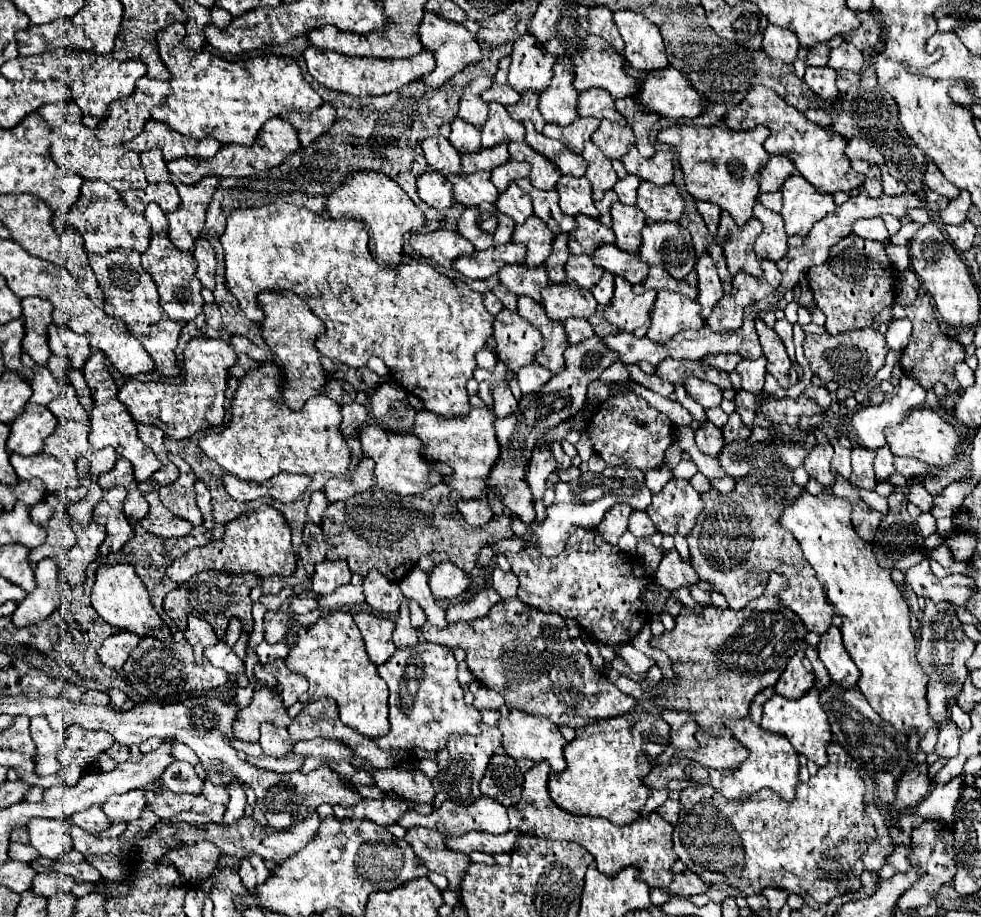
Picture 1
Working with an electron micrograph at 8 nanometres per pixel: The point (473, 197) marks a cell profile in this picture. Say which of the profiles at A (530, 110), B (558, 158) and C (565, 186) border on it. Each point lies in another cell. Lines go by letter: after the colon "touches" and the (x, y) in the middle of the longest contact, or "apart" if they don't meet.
A: apart
B: apart
C: apart

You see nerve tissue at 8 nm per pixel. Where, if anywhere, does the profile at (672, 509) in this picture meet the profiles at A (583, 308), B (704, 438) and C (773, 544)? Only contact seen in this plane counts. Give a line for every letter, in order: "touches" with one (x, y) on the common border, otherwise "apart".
A: apart
B: apart
C: touches (699, 515)

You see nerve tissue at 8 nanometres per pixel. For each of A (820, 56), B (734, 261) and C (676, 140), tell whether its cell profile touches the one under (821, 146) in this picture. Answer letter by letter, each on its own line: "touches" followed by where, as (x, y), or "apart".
A: apart
B: apart
C: touches (752, 128)

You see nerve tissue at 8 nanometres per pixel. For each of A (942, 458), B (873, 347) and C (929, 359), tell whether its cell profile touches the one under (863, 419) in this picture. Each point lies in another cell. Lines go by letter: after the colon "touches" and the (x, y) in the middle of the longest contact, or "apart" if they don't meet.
A: touches (898, 424)
B: apart
C: touches (917, 380)

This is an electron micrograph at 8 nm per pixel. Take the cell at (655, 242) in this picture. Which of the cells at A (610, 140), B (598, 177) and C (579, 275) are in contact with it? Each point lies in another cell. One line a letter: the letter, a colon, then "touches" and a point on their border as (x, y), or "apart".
A: apart
B: apart
C: apart

